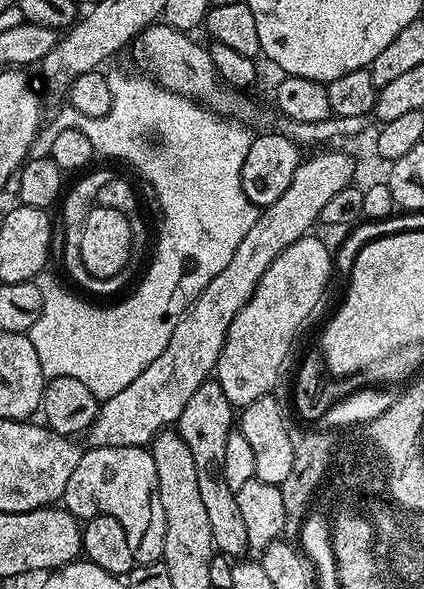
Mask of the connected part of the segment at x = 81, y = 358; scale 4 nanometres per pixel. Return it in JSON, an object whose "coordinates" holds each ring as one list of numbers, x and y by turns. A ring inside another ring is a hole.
{"coordinates":[[134,74,107,75,113,105,105,117,85,117,85,113,77,113,70,105,63,105,56,113,50,130,80,131,89,145,93,145,96,156,128,159,147,178,163,210,163,224,159,227,155,256,143,280,136,285,135,292,112,307,98,307,95,303,78,299,55,280,51,269,45,269,33,280,37,289,41,289,43,308,41,317,37,317,37,325,33,325,29,334,33,349,37,349,37,361,41,363,44,376,47,379,73,377,100,401,121,393,125,385,137,381,137,377,141,377,141,373,145,373,145,369,149,369,149,365,161,357,161,349,169,345,169,337,173,337,173,329,177,329,179,318,191,308,201,289,205,289,205,285,209,285,209,281,213,281,213,277,217,277,217,273,229,265,233,253,237,253,237,245,241,245,245,233,253,229,253,221,257,221,260,212,260,208,254,207,249,197,245,197,245,189,241,189,241,165,245,165,252,132,247,132,239,124,242,122,234,118,216,115,202,103,166,91,160,83,142,74],[150,135,156,139,156,143,147,141]]}

